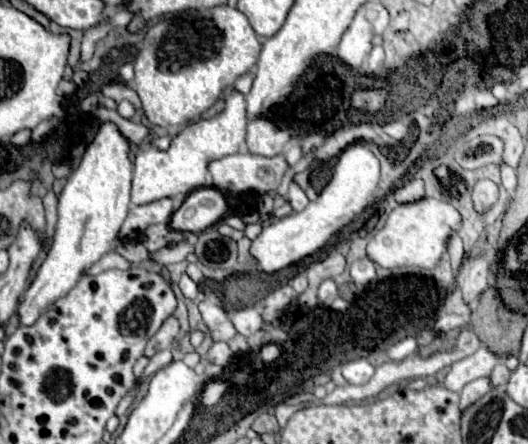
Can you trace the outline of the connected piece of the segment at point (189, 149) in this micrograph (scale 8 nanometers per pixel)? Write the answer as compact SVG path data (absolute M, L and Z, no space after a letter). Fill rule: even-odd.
M238 92L224 96L226 108L218 120L200 120L184 128L170 144L170 150L160 152L152 146L136 154L134 178L132 178L132 202L148 204L166 196L176 196L180 192L192 192L206 186L206 166L214 158L222 158L238 152L246 138L246 100Z

